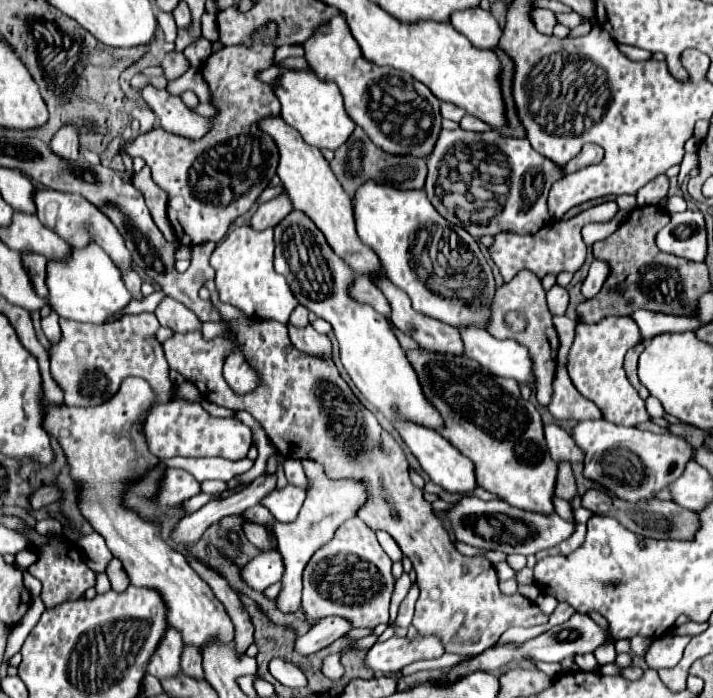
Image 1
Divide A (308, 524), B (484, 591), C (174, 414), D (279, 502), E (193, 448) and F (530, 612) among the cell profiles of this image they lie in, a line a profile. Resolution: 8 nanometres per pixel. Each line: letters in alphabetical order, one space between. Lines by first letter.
A
B F
C E
D

